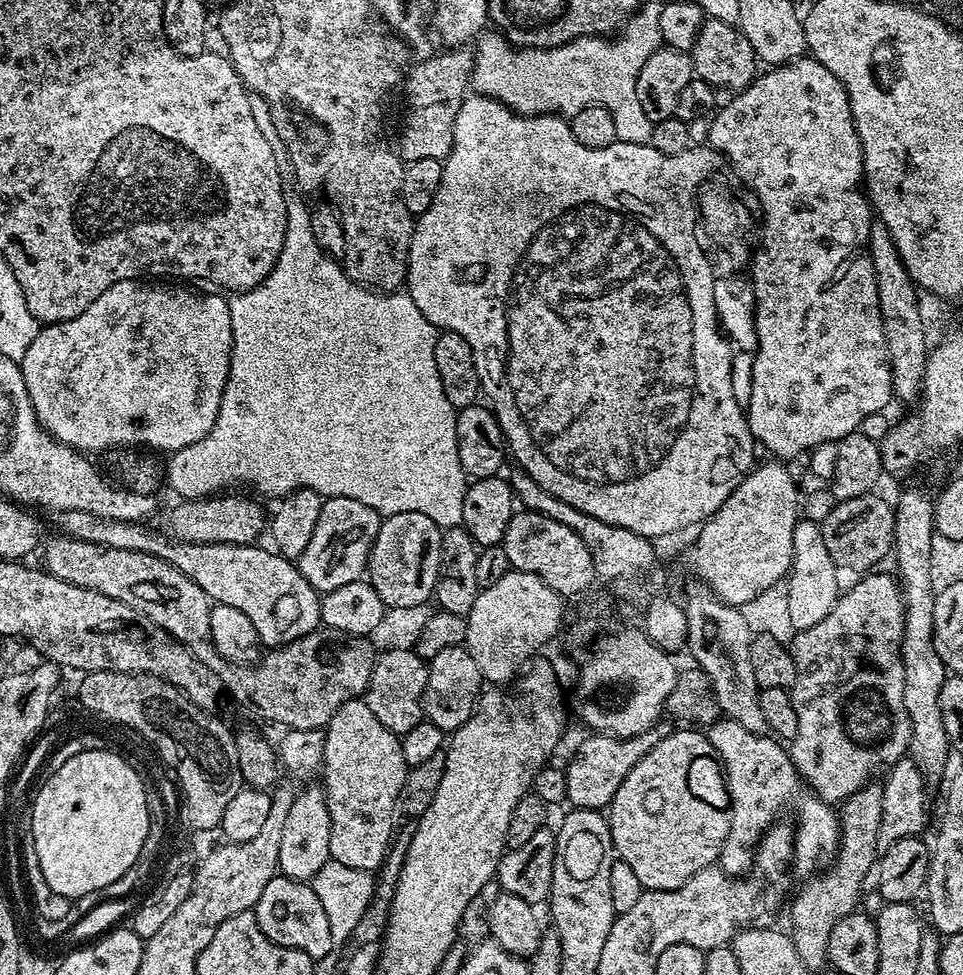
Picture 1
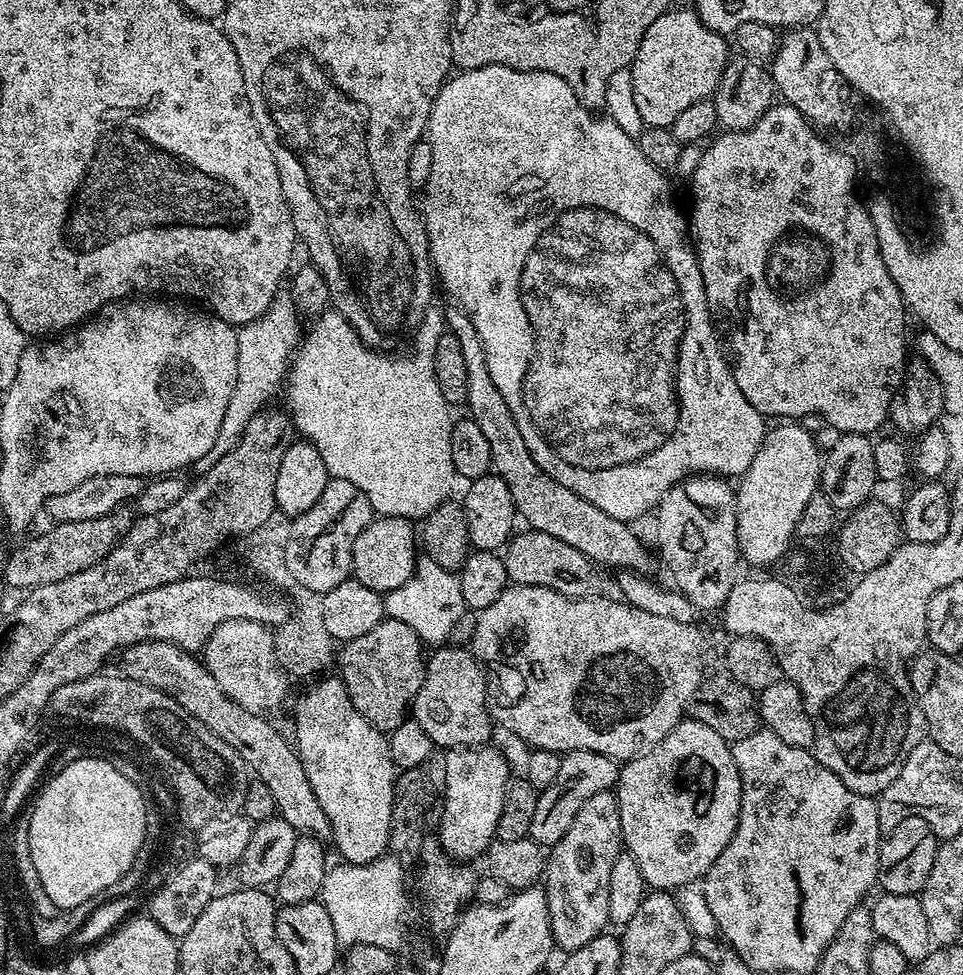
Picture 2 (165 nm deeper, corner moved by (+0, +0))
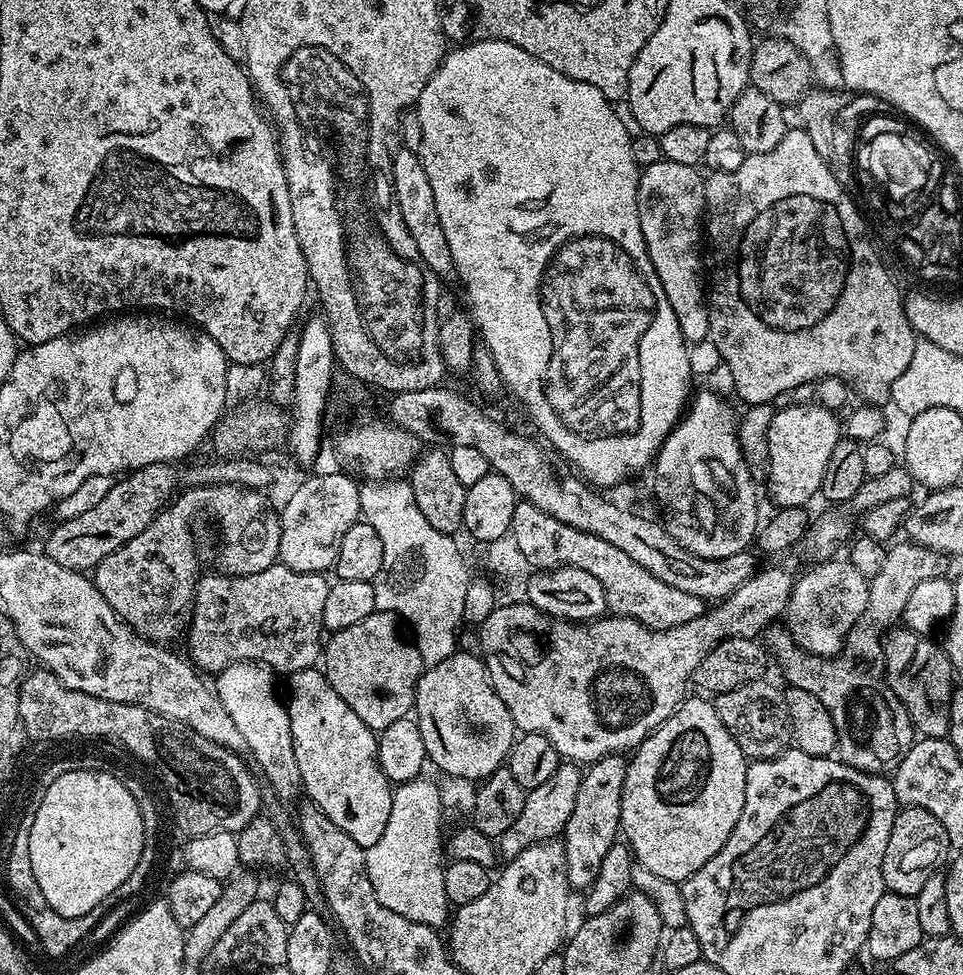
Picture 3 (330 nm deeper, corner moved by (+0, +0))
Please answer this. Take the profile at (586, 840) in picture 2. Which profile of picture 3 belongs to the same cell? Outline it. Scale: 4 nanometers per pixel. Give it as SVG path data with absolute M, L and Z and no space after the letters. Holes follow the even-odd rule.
M609 754L587 765L586 771L581 775L578 786L578 799L574 801L574 814L570 814L570 822L566 822L562 833L562 843L566 854L566 878L569 889L587 889L596 877L598 866L602 866L602 858L606 858L606 850L617 843L620 831L620 803L622 802L622 786L626 778L628 760L620 754Z

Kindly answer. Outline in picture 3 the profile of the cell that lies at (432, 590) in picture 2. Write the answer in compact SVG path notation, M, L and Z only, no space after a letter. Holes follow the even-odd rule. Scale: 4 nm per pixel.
M393 478L390 480L382 481L365 481L360 487L360 513L363 521L372 526L377 531L378 538L382 543L382 567L376 575L374 584L374 596L375 596L375 608L379 612L392 612L402 619L407 625L410 624L414 637L412 637L413 643L416 649L419 650L420 657L422 658L425 667L432 667L438 665L443 659L448 658L457 651L459 643L459 634L464 624L464 612L465 612L465 600L466 600L466 588L471 580L470 573L466 568L465 557L461 554L460 550L456 546L453 537L449 533L444 533L434 529L434 526L430 525L422 515L422 510L419 509L418 504L414 502L414 494L411 483L402 478Z

